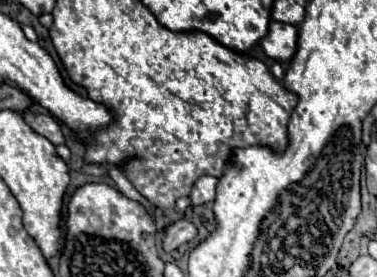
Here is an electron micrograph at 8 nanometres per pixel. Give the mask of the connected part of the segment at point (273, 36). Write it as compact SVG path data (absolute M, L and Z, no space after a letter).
M272 21L268 27L268 35L260 39L260 47L270 59L288 63L296 53L296 37L298 31L294 25Z

